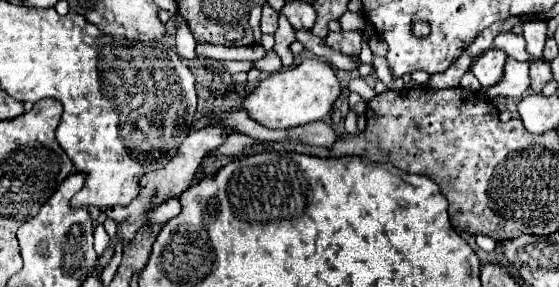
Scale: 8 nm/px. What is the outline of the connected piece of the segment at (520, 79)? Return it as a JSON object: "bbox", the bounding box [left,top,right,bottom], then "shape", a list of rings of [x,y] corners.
{"bbox":[488,58,530,98],"shape":[[[508,58],[506,60],[506,72],[502,78],[502,84],[496,84],[494,88],[488,88],[488,96],[512,96],[518,98],[530,88],[530,76],[528,76],[528,62],[518,62]]]}

